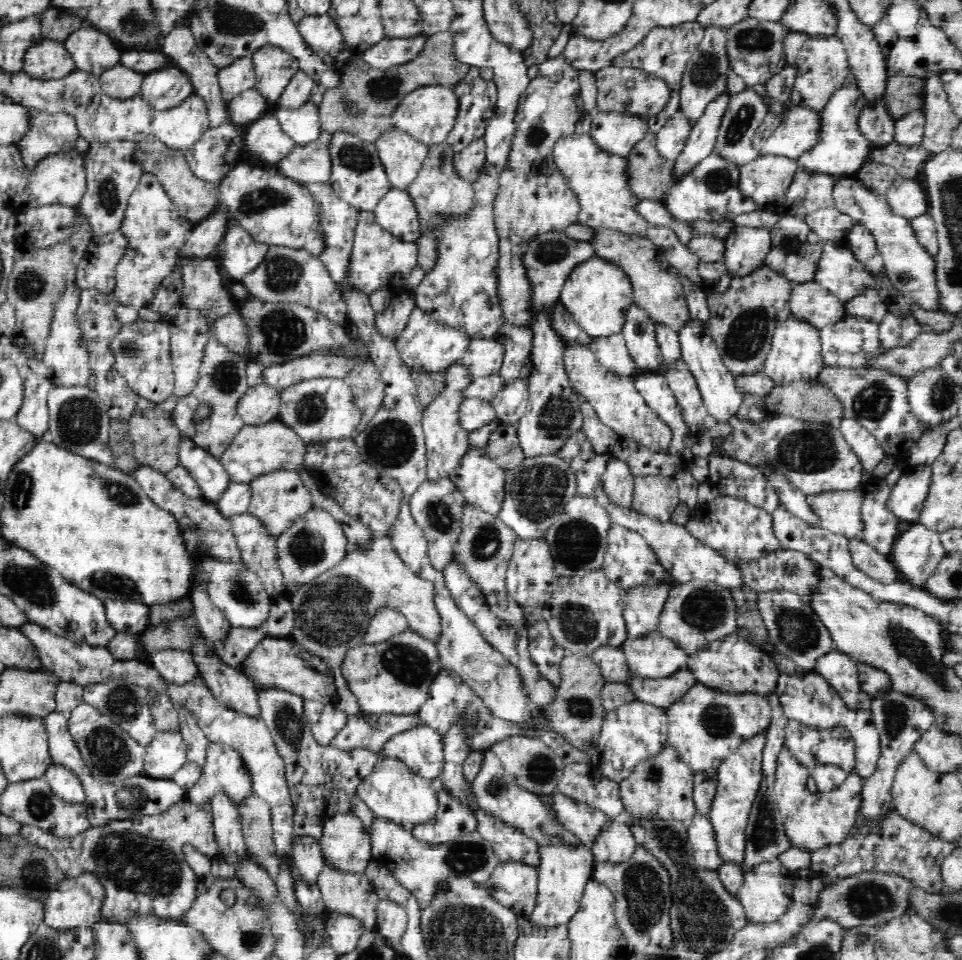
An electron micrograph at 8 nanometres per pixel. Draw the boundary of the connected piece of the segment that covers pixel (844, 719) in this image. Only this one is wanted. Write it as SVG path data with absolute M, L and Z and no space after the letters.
M814 669L803 674L779 673L776 678L776 690L783 716L799 725L816 731L831 731L833 728L845 728L855 744L856 768L852 771L863 780L875 774L877 760L881 753L881 736L870 709L854 711L847 707L837 690Z

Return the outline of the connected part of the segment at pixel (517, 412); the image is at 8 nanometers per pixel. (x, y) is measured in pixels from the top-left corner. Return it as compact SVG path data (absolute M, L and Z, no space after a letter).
M518 377L504 384L491 400L497 417L506 424L517 424L529 403L529 390L525 379Z

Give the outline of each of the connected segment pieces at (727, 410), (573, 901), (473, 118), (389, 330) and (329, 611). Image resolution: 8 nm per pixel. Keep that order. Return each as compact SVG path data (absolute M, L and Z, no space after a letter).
M692 321L688 330L679 334L679 336L682 353L684 353L684 363L689 372L695 377L708 414L712 416L716 423L724 424L725 422L730 424L732 419L736 418L736 414L740 412L745 394L739 391L734 375L724 365L716 343L710 337L709 330L704 330L701 324Z
M588 846L582 848L540 848L542 867L539 868L537 882L536 907L529 918L523 921L536 927L536 930L548 930L568 926L577 916L586 883L592 879L592 866L595 858Z
M469 67L464 78L451 88L458 99L459 106L454 126L449 132L446 141L453 151L458 152L468 146L476 137L485 134L488 121L494 116L497 108L498 88L494 79L482 79L480 68L478 67Z
M402 292L392 297L388 310L382 314L377 314L380 333L396 342L400 334L406 329L414 307L413 294Z
M391 535L373 536L370 540L361 541L360 544L347 544L344 556L334 564L333 568L288 592L287 598L292 603L295 612L295 625L291 636L311 648L312 652L318 652L320 656L327 657L330 663L334 663L334 667L336 667L335 686L338 696L335 703L347 715L356 716L362 710L356 695L349 689L344 675L337 668L340 667L339 663L346 658L348 651L363 644L364 633L369 622L374 618L375 612L382 607L397 610L408 619L410 631L417 632L424 638L434 641L436 634L440 632L440 625L438 625L440 617L436 614L436 607L434 607L434 592L433 584L418 578L400 558Z

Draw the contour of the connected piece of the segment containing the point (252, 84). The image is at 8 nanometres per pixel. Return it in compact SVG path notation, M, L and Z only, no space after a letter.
M240 59L229 67L219 69L219 83L222 99L226 102L256 90L257 76L251 59Z

